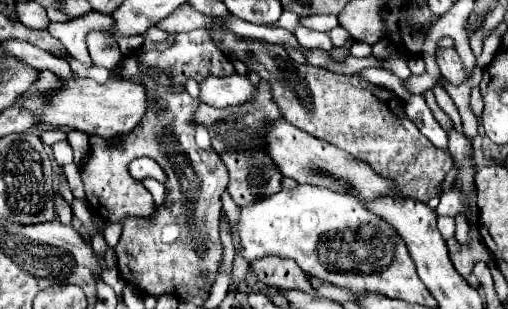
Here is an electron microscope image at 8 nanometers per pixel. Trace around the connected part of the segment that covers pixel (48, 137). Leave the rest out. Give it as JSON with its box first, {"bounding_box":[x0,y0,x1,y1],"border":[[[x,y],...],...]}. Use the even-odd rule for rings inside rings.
{"bounding_box":[41,128,67,146],"border":[[[57,128],[45,130],[45,132],[41,134],[41,140],[43,140],[43,144],[47,144],[47,146],[53,146],[55,142],[61,142],[61,140],[65,140],[65,138],[67,138],[67,132],[65,132],[65,130],[57,130]]]}

